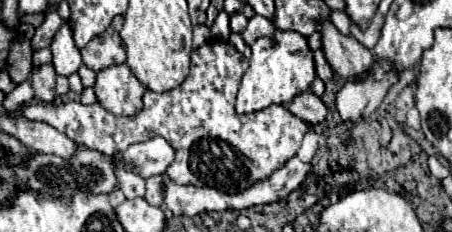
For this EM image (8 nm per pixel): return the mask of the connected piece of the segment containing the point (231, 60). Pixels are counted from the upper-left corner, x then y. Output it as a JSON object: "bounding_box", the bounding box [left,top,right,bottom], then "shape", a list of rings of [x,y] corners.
{"bounding_box":[22,39,308,193],"shape":[[[210,39],[202,47],[194,49],[192,53],[192,65],[190,75],[182,85],[176,89],[156,93],[146,91],[144,93],[144,107],[134,117],[122,117],[106,111],[100,103],[94,105],[82,105],[78,101],[52,101],[52,103],[28,103],[22,107],[22,115],[30,121],[44,121],[52,125],[54,129],[66,133],[70,139],[74,139],[78,145],[86,145],[90,149],[98,149],[106,155],[124,153],[132,143],[146,141],[146,137],[162,135],[176,151],[174,165],[166,171],[166,175],[178,183],[178,185],[210,185],[214,189],[226,189],[226,193],[234,193],[234,189],[246,189],[246,185],[252,185],[254,181],[266,179],[274,169],[284,165],[290,157],[296,155],[302,137],[308,129],[308,125],[292,115],[282,105],[271,105],[252,115],[238,115],[234,109],[236,91],[240,85],[240,79],[244,71],[248,69],[248,59],[230,43],[224,39]]]}

